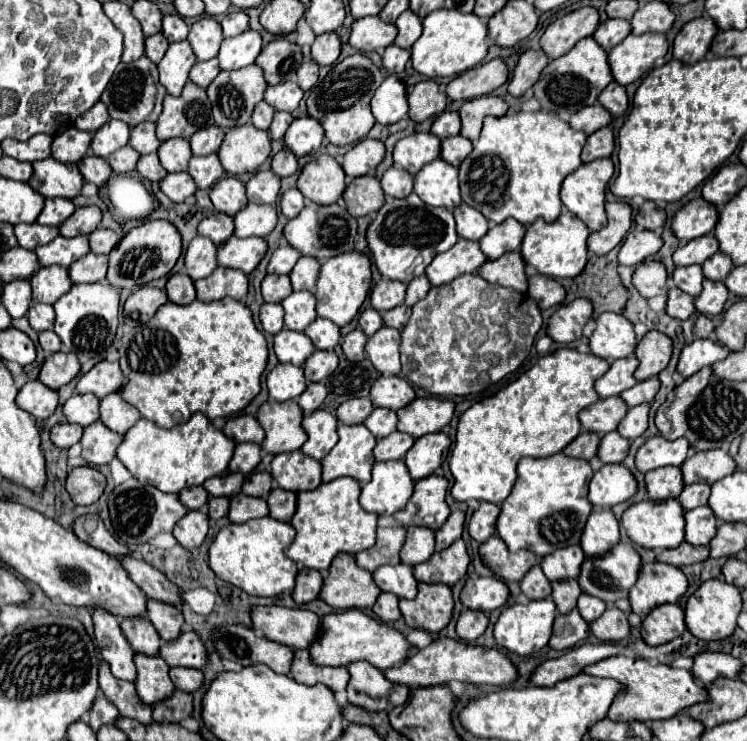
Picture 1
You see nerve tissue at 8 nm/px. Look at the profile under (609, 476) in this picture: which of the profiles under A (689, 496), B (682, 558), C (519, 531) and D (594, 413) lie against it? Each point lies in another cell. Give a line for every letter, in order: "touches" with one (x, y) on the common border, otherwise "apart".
A: apart
B: apart
C: touches (587, 491)
D: apart

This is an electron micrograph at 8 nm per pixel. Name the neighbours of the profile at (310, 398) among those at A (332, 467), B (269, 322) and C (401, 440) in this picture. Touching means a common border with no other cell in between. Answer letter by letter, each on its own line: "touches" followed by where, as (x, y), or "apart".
A: apart
B: apart
C: apart

